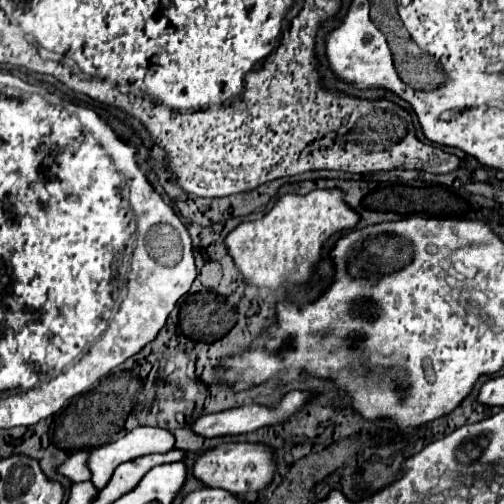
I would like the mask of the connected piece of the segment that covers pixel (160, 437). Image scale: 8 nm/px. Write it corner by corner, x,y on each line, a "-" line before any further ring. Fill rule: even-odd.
136,427
130,433
126,433
122,439
92,451
88,459
88,467
92,469
92,483
98,489
104,489
104,485
108,485
114,469
120,463
132,461
142,455
168,453
174,449
174,443
176,443
176,437
168,429

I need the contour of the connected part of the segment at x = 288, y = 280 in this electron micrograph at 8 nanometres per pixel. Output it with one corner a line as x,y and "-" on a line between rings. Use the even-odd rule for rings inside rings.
314,189
306,195
286,193
278,197
272,211
268,211
262,219
238,223
230,231
232,237
226,235
224,243
246,285
256,287
278,283
292,289
296,285
306,285
310,275
314,275
322,243
340,231
354,229
358,223
360,215
346,203
340,189
-
294,261
296,271
292,271

